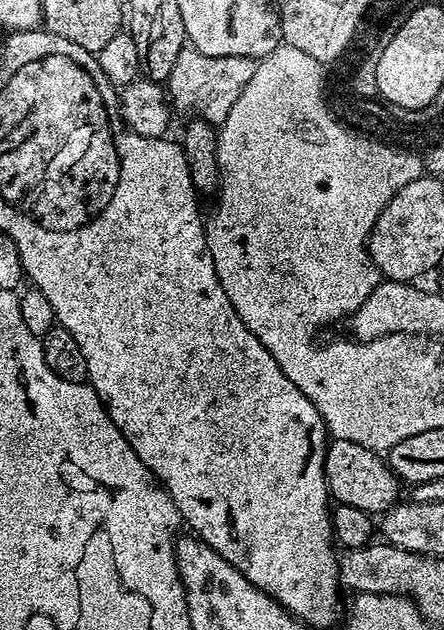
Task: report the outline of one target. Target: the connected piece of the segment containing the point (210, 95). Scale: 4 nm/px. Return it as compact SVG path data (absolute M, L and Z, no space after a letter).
M184 49L173 65L173 73L165 80L166 94L174 110L197 113L198 118L212 125L222 125L229 109L237 105L237 97L245 93L245 85L253 78L256 60L249 57L209 57L194 49Z

